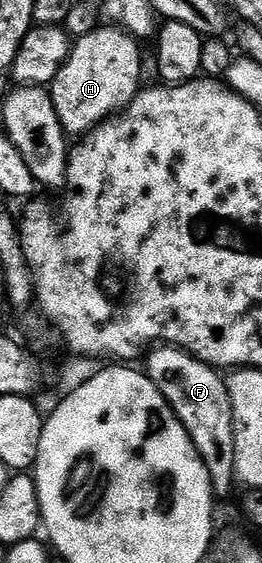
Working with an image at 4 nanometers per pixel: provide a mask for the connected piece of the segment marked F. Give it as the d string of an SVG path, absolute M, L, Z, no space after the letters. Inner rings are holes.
M160 345L149 353L146 357L148 363L144 365L146 375L164 395L170 409L192 439L194 449L209 473L215 496L220 499L229 498L232 485L236 483L235 433L234 412L225 378L210 365L174 346Z

